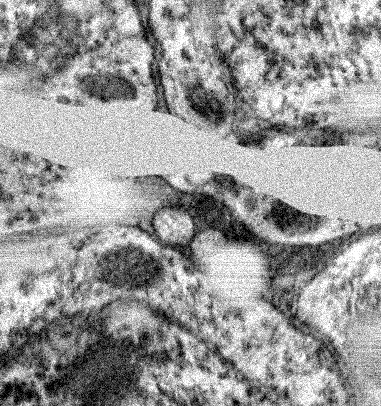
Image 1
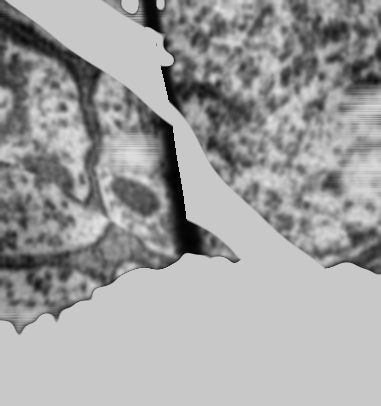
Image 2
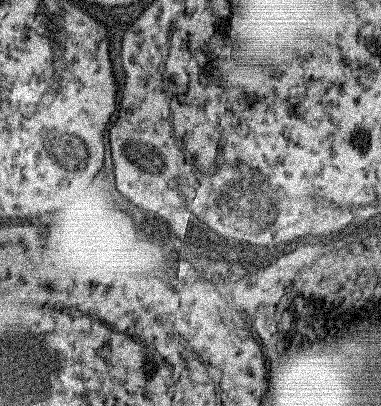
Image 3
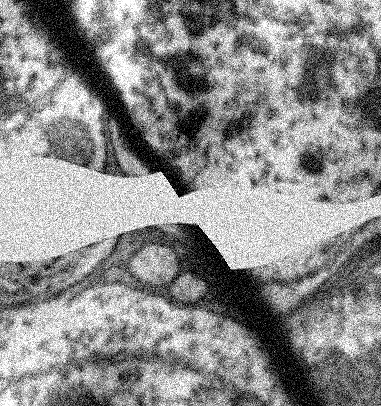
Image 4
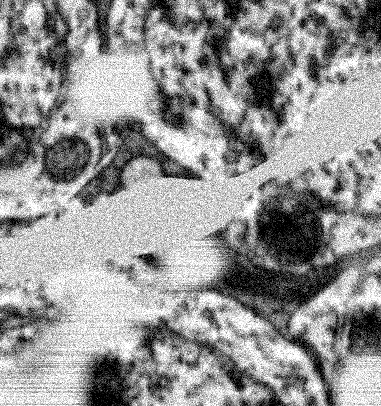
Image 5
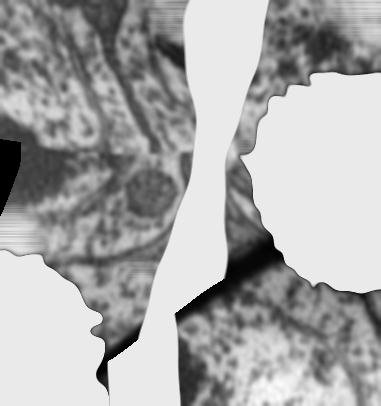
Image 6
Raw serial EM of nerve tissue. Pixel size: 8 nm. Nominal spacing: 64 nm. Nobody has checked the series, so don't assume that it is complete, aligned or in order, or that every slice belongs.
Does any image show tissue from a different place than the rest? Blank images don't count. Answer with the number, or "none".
none

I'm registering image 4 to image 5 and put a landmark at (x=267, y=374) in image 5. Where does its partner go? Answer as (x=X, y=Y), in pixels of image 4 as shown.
(x=263, y=384)

